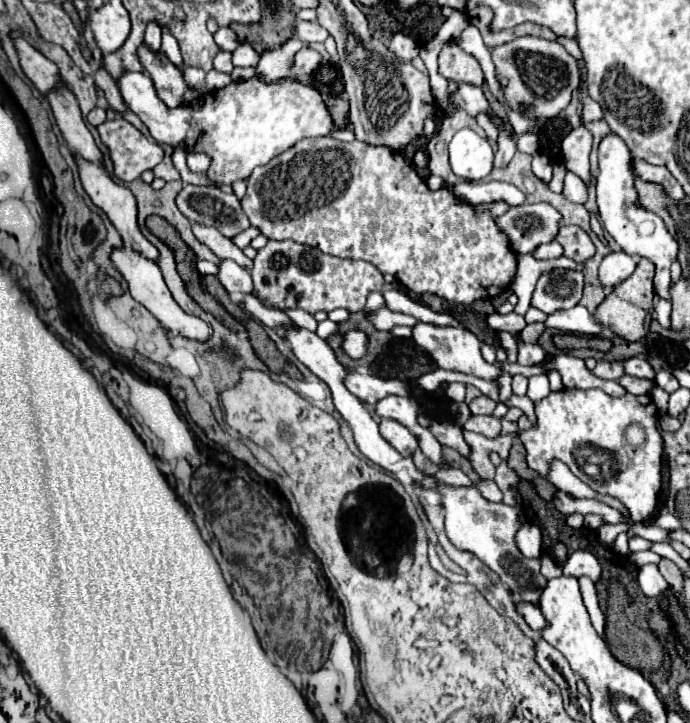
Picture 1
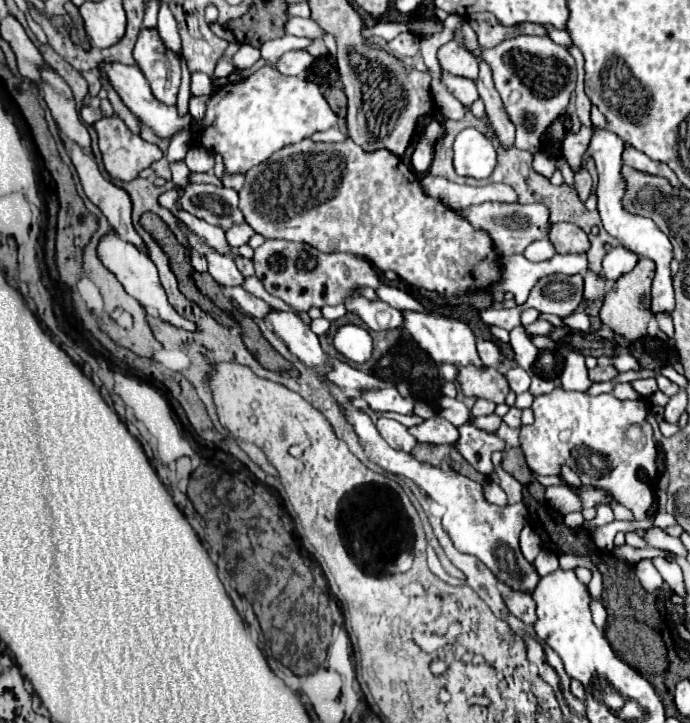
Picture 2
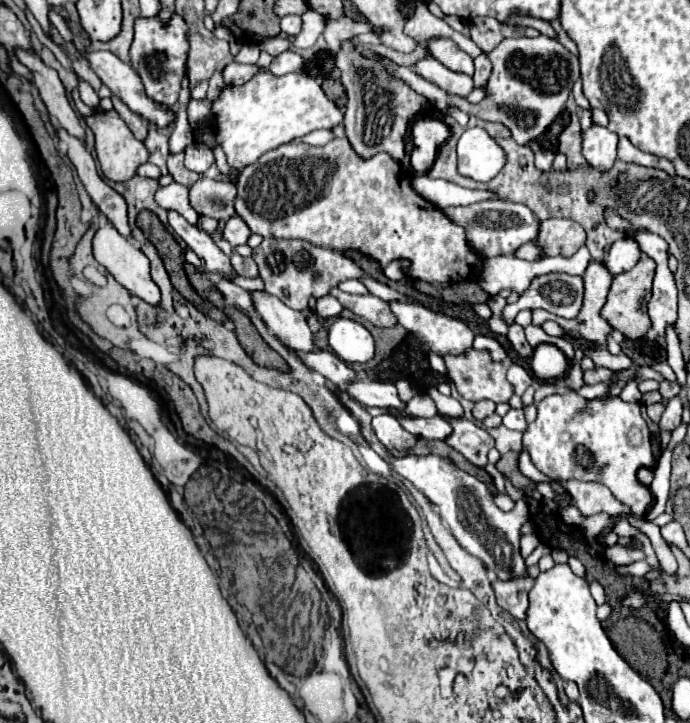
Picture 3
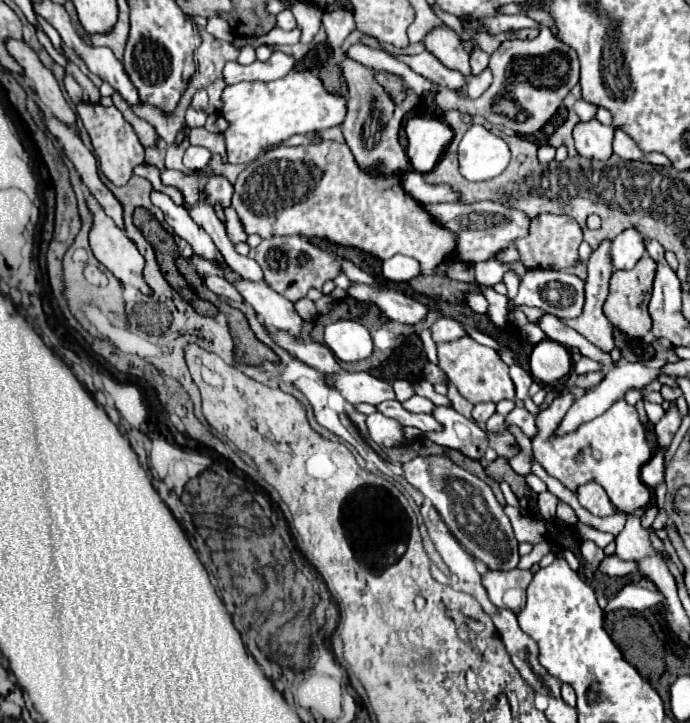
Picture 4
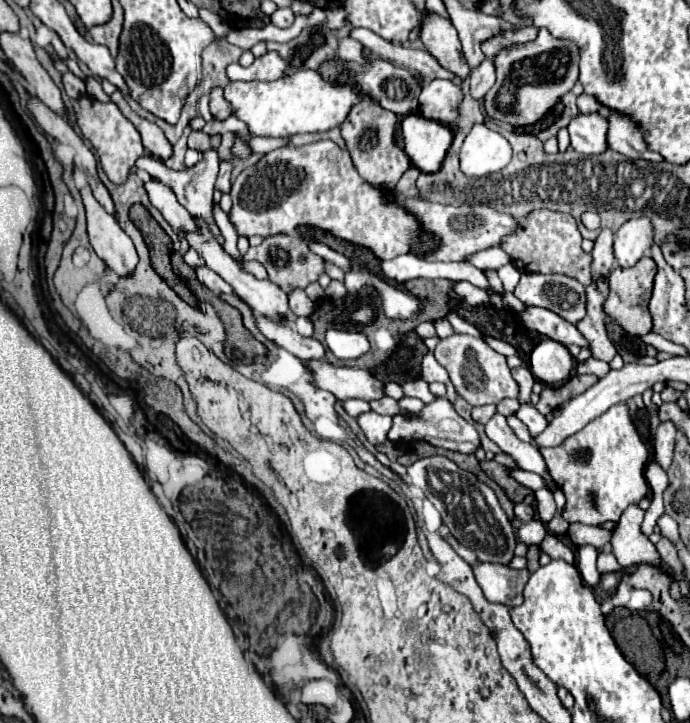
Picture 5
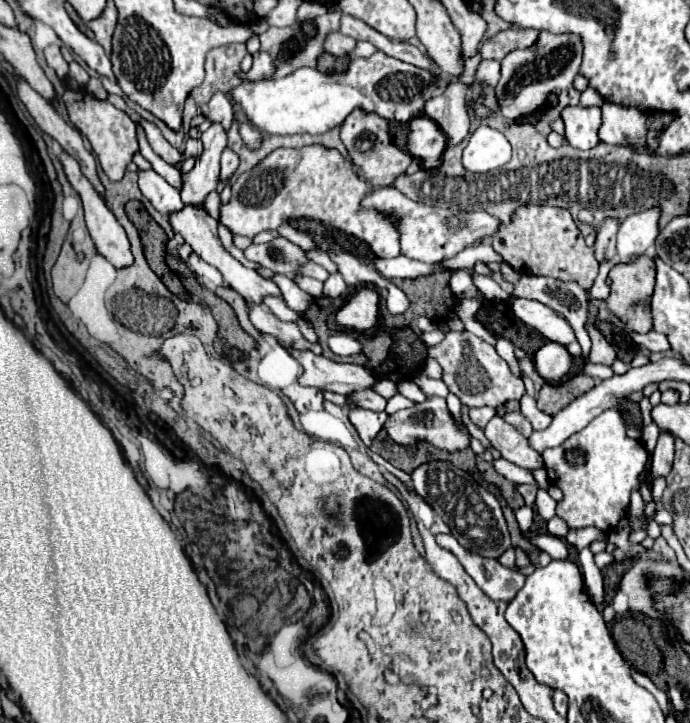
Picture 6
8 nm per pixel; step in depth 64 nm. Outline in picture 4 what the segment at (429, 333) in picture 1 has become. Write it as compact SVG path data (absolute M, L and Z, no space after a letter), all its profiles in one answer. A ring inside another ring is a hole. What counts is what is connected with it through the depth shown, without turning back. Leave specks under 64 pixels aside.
M354 284L350 290L348 290L350 296L358 298L358 300L366 300L366 302L376 302L390 320L394 322L400 322L400 324L418 324L426 318L428 314L428 308L424 304L420 304L418 300L398 292L398 290L392 290L392 288L372 288L372 286L366 286L366 284ZM440 316L432 326L430 326L430 332L432 332L432 340L436 344L444 344L444 342L452 342L452 340L460 340L466 336L466 330L460 322L456 322L454 318L448 318L448 316Z

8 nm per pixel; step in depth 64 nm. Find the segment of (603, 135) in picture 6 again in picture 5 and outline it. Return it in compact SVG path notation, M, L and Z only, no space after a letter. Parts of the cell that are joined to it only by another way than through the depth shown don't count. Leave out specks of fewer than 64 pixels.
M612 110L608 124L610 124L608 144L612 150L616 150L622 156L628 156L632 160L636 160L636 158L650 160L650 162L662 162L664 160L660 154L648 150L640 126L630 116L624 116L624 114L618 114Z

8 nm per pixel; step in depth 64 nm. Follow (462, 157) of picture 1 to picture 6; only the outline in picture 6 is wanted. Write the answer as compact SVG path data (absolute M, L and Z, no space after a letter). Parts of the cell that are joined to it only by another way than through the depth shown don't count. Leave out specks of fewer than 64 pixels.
M482 124L472 132L468 146L464 148L462 154L462 164L468 172L486 174L490 170L502 168L504 164L508 164L510 158L512 158L512 148L506 136Z

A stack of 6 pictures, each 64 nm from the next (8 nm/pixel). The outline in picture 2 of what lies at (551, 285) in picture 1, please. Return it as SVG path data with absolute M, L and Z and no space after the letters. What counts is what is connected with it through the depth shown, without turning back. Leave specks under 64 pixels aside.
M550 274L544 280L538 280L532 288L526 304L522 308L536 308L544 314L568 316L582 302L582 276L566 276L566 274Z

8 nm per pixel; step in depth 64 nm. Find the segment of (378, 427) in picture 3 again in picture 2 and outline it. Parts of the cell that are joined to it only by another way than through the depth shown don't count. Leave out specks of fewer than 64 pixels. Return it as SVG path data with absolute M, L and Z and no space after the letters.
M380 418L376 422L376 428L380 432L380 436L396 450L404 450L404 452L410 452L414 446L416 446L416 438L408 432L406 426L402 426L400 422L396 420L390 420L390 418Z

